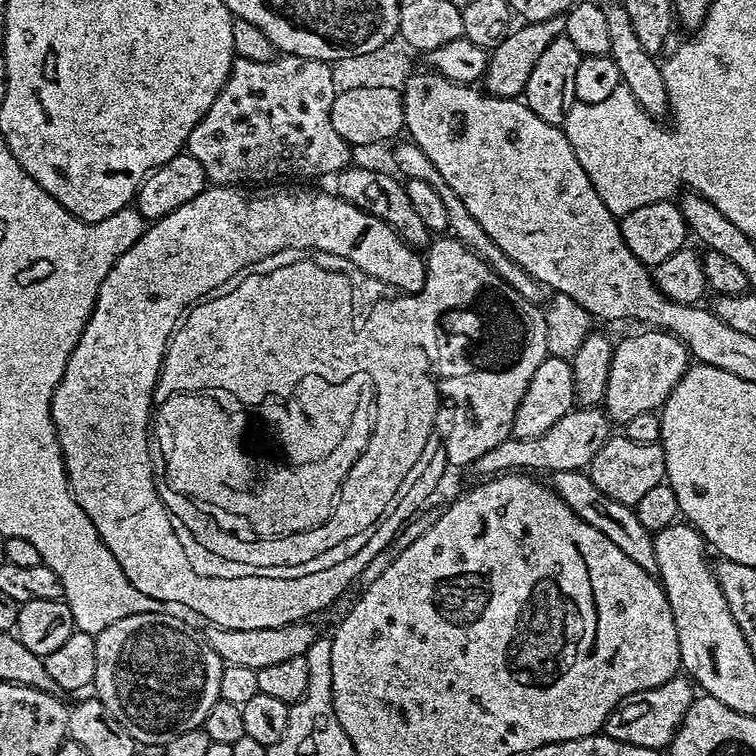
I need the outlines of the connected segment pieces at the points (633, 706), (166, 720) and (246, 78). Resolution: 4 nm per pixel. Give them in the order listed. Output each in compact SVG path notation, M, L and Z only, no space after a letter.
M677 674L664 684L627 696L606 718L602 729L603 735L623 744L657 750L667 749L671 745L674 734L680 729L686 710L690 710L693 699L693 681L687 675Z
M134 614L130 618L122 618L122 622L114 622L114 626L106 626L106 630L95 637L98 654L95 695L140 746L167 746L186 731L201 727L211 708L220 700L222 670L226 666L211 643L203 644L190 633L162 621L160 616L154 614Z
M287 54L277 55L266 62L233 59L228 81L222 86L218 98L214 98L214 106L206 110L206 114L200 119L200 125L190 134L186 145L187 155L198 158L198 162L202 162L202 170L206 170L209 181L216 186L260 186L256 184L264 184L267 180L312 180L315 176L331 177L335 173L345 171L352 160L353 149L342 138L342 134L334 130L334 122L330 122L332 103L338 91L336 80L332 77L332 68L331 63L322 60L307 60L301 56Z

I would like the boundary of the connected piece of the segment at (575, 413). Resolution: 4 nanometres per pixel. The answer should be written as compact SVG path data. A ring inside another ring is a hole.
M599 407L576 408L568 412L558 420L546 432L546 434L532 439L518 439L508 437L504 441L482 454L472 465L473 471L482 474L481 476L493 476L504 474L513 470L544 470L546 474L561 472L562 470L578 469L589 467L593 456L605 444L611 435L611 421L607 413Z

